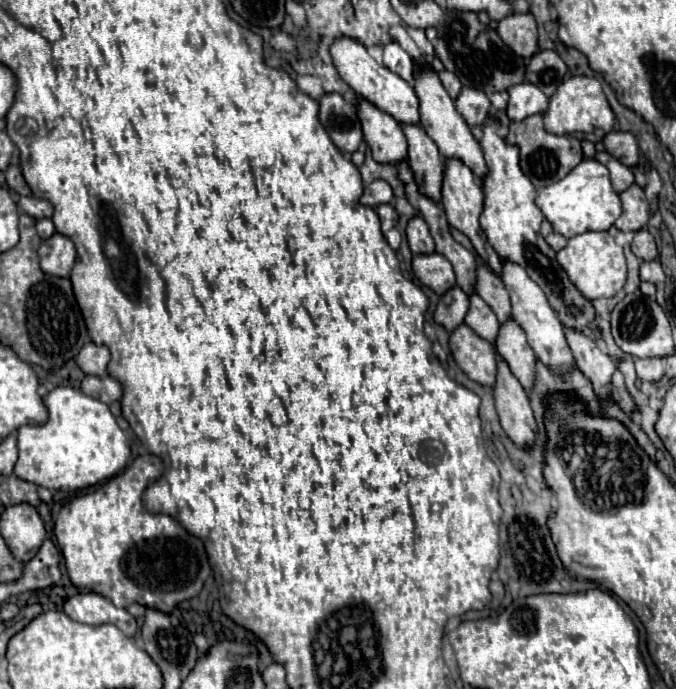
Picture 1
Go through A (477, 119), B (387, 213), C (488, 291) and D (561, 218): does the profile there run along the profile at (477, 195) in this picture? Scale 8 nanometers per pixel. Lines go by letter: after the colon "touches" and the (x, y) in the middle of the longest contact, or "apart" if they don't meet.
A: apart
B: apart
C: touches (491, 270)
D: apart

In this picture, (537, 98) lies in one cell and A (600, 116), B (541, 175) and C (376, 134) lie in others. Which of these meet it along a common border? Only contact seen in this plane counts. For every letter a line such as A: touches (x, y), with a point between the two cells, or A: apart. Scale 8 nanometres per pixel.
A: touches (548, 104)
B: touches (527, 116)
C: apart

